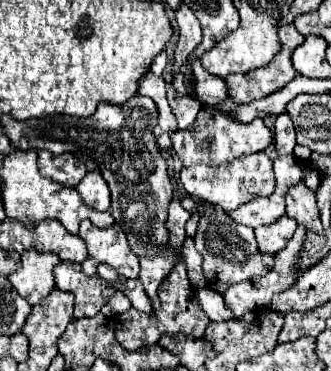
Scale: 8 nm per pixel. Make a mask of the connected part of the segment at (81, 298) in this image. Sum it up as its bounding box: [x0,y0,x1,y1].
[53,263,115,319]

